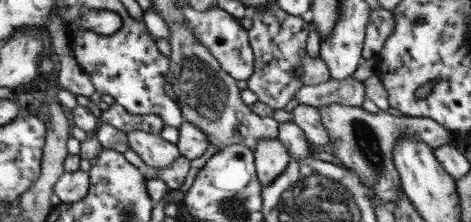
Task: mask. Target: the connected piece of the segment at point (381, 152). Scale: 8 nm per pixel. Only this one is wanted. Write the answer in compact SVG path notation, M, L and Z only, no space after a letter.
M336 104L320 106L316 109L320 114L322 125L328 133L328 144L326 150L331 153L330 148L334 148L334 155L340 163L354 170L359 176L359 181L364 186L370 186L371 192L380 199L382 204L396 204L397 187L400 187L400 180L393 164L392 146L396 140L402 136L414 136L416 140L432 149L439 146L455 146L455 135L448 130L437 125L437 123L428 117L412 116L391 116L385 111L378 111L376 114L370 114L362 107L338 106Z

